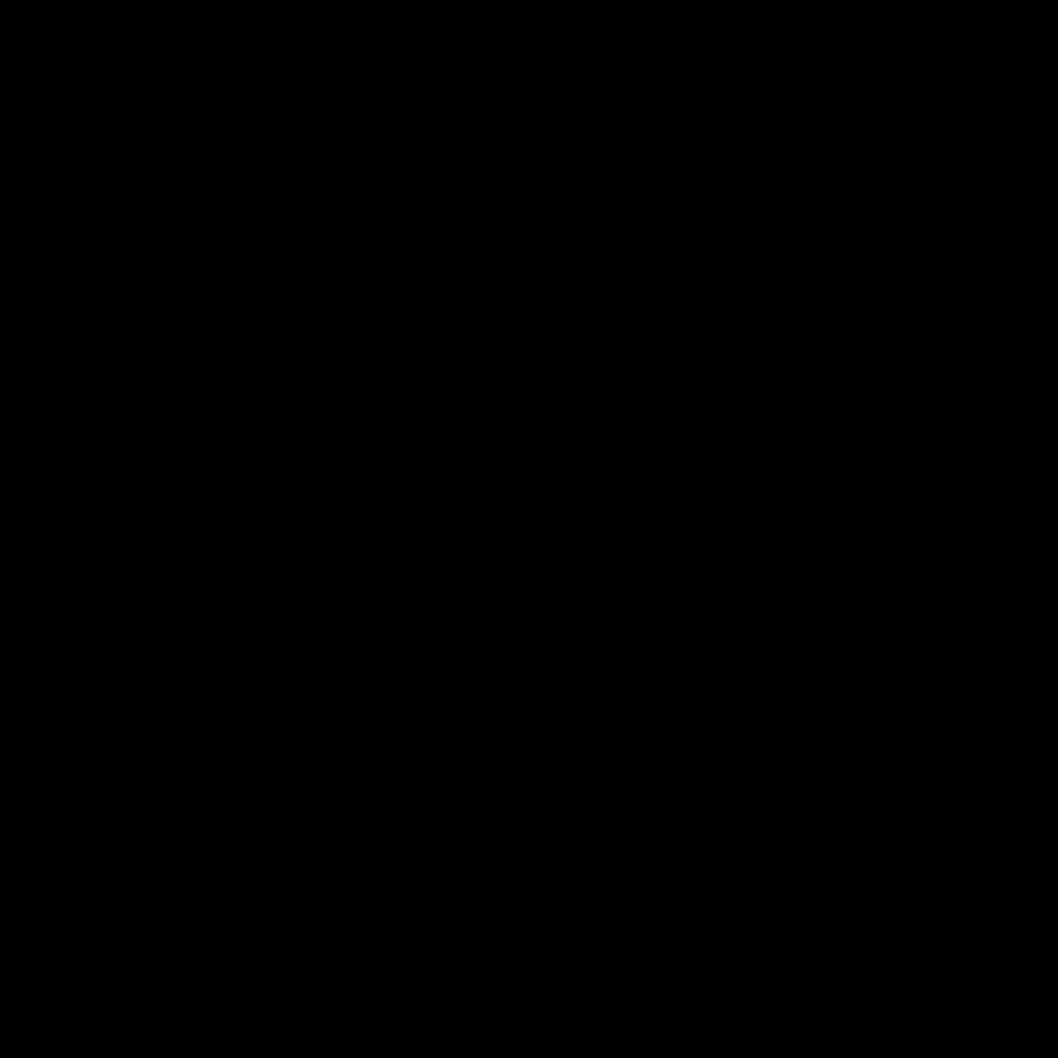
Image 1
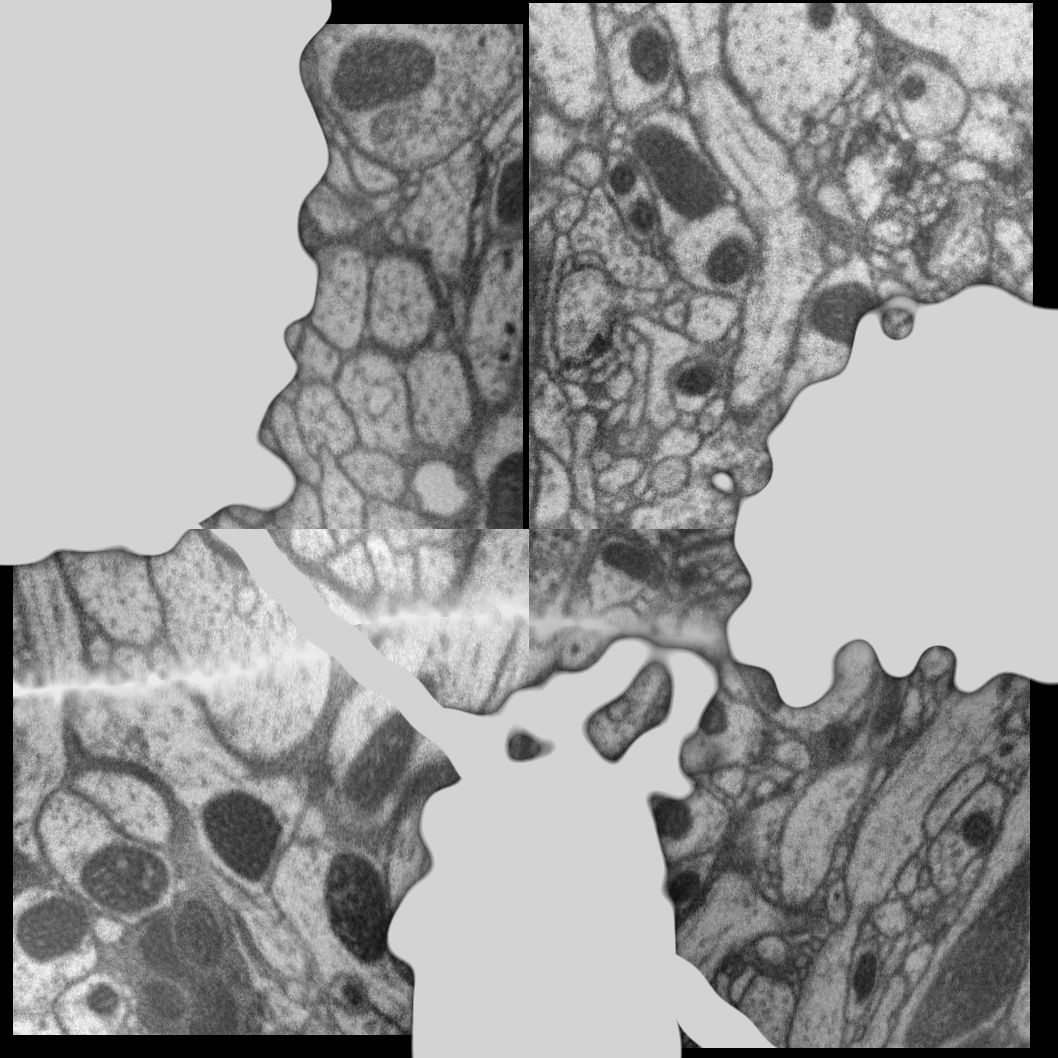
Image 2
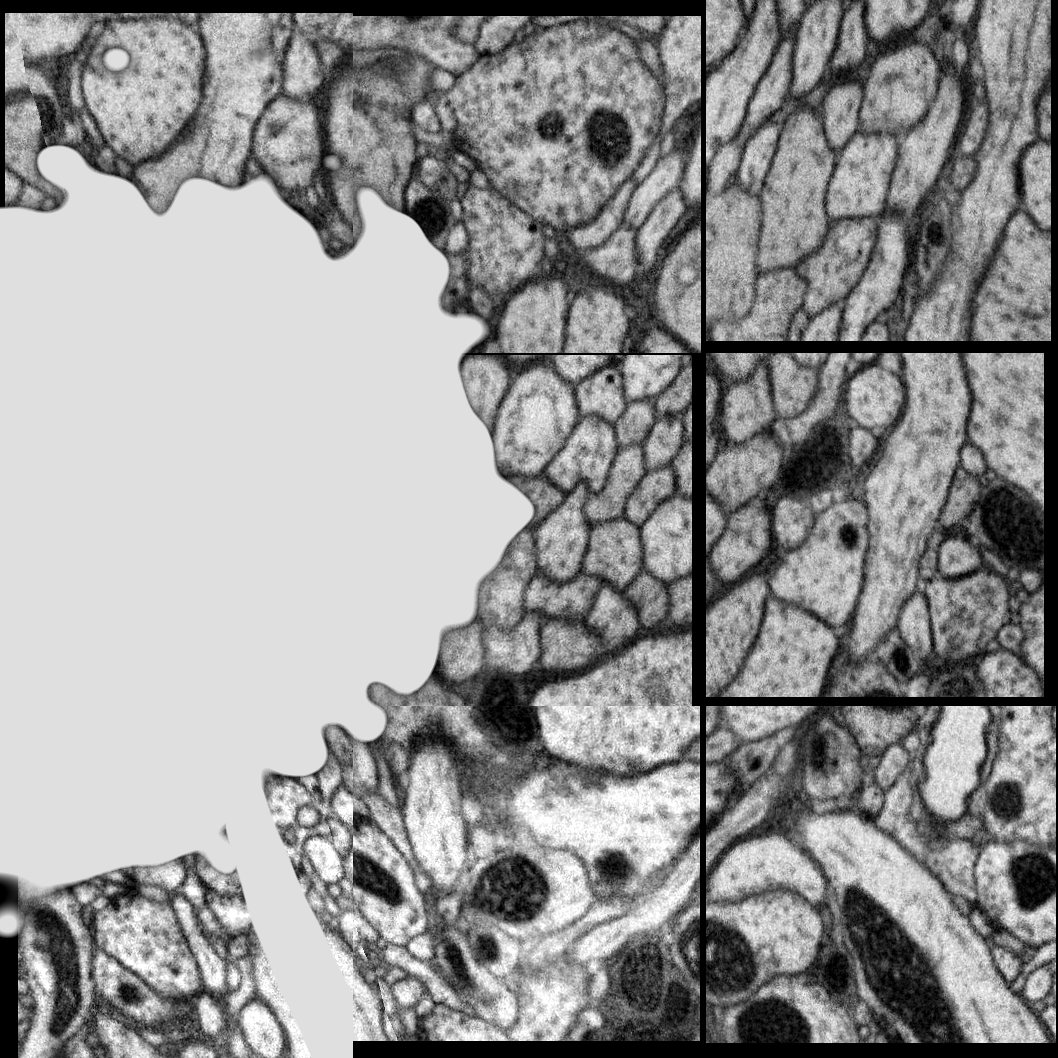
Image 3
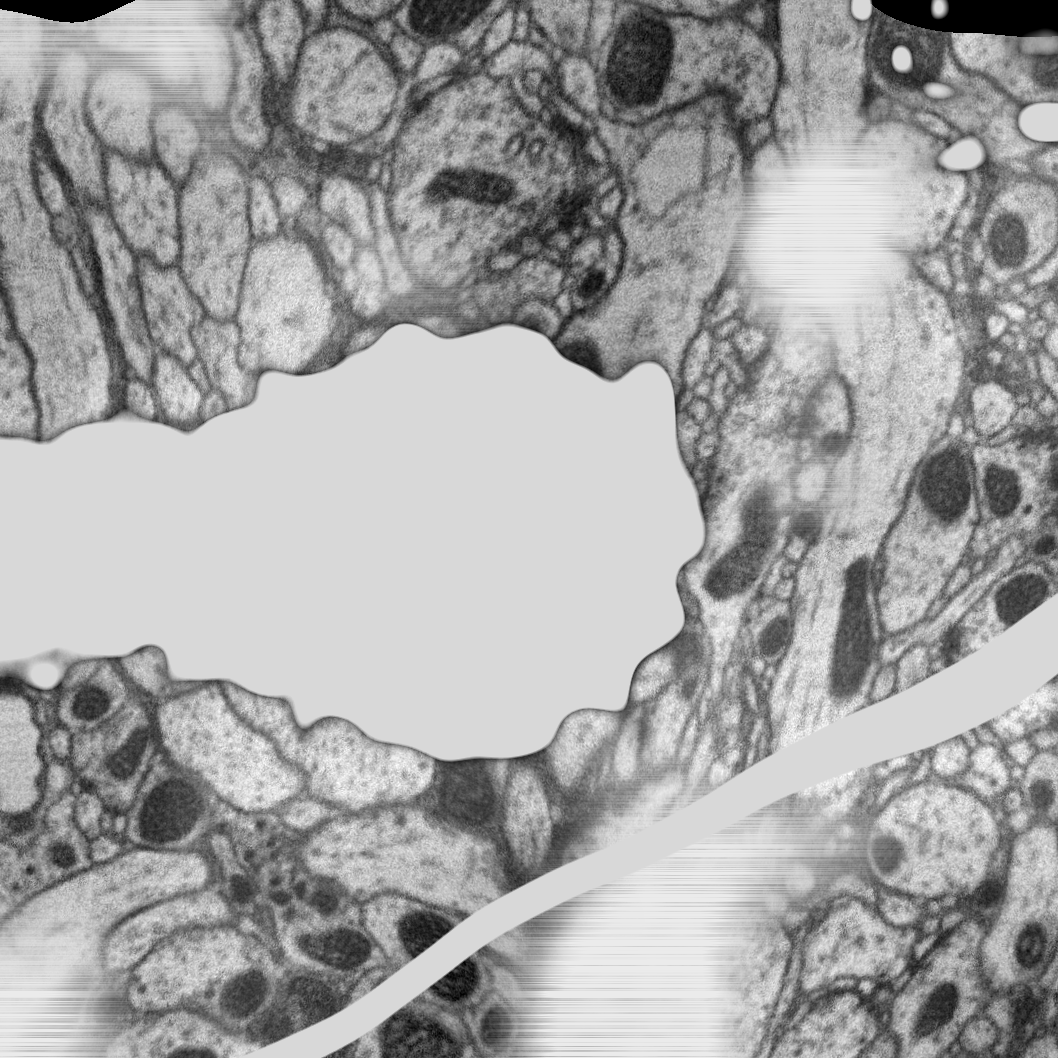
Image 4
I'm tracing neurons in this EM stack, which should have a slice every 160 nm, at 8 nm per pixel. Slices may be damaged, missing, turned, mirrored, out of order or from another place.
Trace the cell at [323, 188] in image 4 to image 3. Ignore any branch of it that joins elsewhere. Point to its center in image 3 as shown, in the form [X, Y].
[666, 176]

